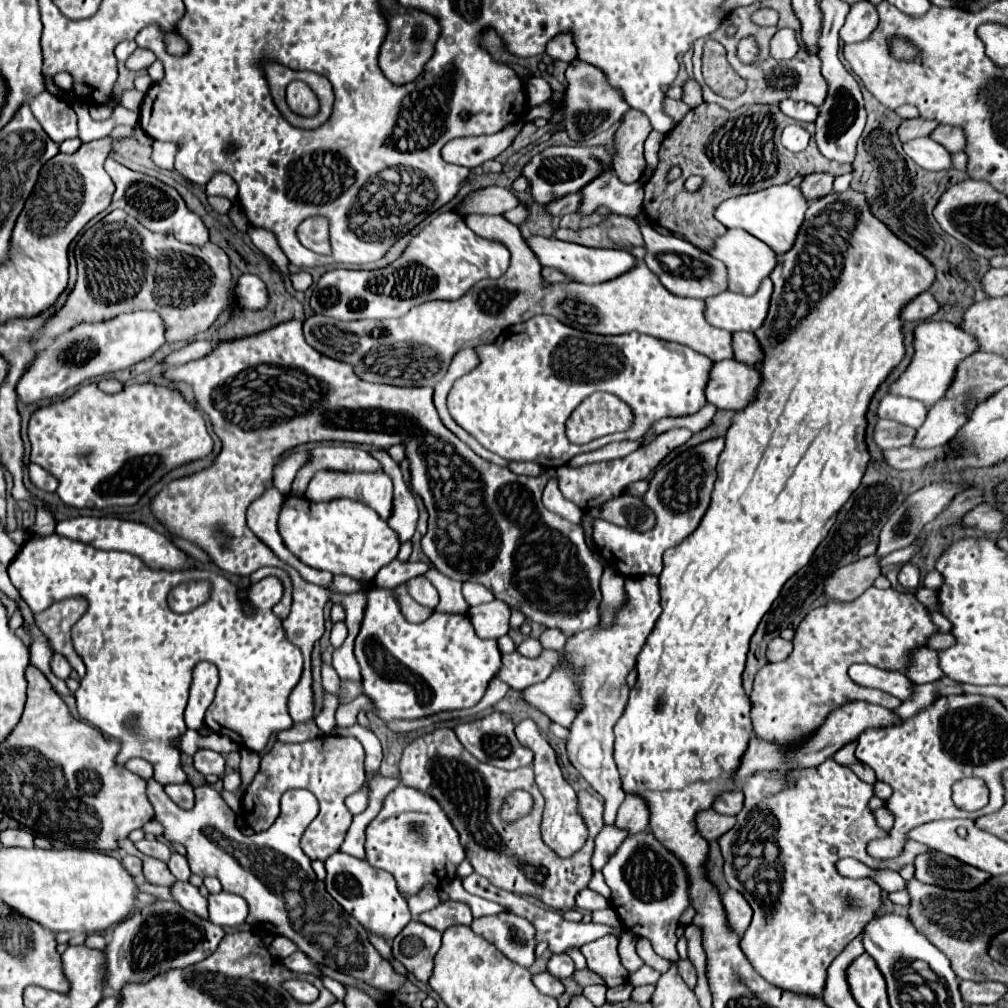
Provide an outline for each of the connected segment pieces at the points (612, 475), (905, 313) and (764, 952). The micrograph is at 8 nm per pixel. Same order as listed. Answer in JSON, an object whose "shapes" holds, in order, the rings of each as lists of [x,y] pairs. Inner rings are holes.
{"shapes":[[[[300,320],[280,322],[278,326],[258,334],[250,334],[234,340],[222,340],[204,358],[186,362],[176,368],[168,368],[164,372],[164,378],[172,382],[186,382],[192,386],[194,400],[208,414],[216,436],[222,440],[222,450],[218,452],[218,456],[208,468],[192,476],[184,476],[168,482],[152,498],[150,510],[172,536],[180,536],[196,544],[200,550],[204,550],[210,556],[212,564],[216,564],[220,570],[238,574],[238,576],[250,576],[262,566],[276,566],[290,572],[290,568],[284,562],[280,562],[274,556],[274,552],[266,544],[262,544],[256,538],[256,534],[250,532],[250,528],[246,528],[246,520],[244,520],[246,508],[256,498],[260,498],[266,486],[272,482],[272,468],[276,458],[282,456],[286,450],[306,442],[322,442],[322,440],[368,444],[376,448],[390,448],[394,444],[404,444],[406,460],[410,464],[408,468],[410,468],[412,490],[422,496],[430,514],[428,532],[422,538],[422,550],[430,558],[430,562],[436,566],[436,570],[458,582],[478,582],[486,586],[498,600],[504,600],[512,608],[520,608],[524,616],[530,618],[532,622],[542,624],[546,628],[558,628],[566,636],[574,636],[600,622],[600,612],[598,612],[598,606],[602,600],[600,576],[606,564],[600,558],[595,558],[588,550],[584,534],[578,526],[574,526],[568,520],[562,520],[558,514],[544,508],[540,498],[546,482],[555,478],[565,498],[582,510],[588,510],[598,504],[604,504],[610,498],[620,496],[630,482],[646,480],[670,450],[684,444],[692,436],[688,428],[672,428],[664,434],[658,434],[656,440],[640,446],[636,452],[632,452],[626,458],[588,464],[580,468],[566,464],[552,470],[544,470],[540,476],[518,476],[508,468],[482,460],[460,438],[456,438],[456,434],[454,438],[440,436],[442,422],[438,418],[438,410],[432,400],[432,388],[398,388],[398,386],[370,384],[360,380],[352,372],[350,364],[332,360],[316,352],[310,344],[306,344]],[[268,364],[282,366],[282,368],[268,368]],[[212,392],[216,392],[214,396],[218,396],[216,402],[220,404],[220,408],[224,408],[222,412],[216,408],[216,404],[212,404]],[[254,412],[284,412],[284,414],[254,426]],[[238,416],[246,416],[244,422],[238,422]]],[[[922,292],[902,308],[902,320],[928,320],[938,312],[938,302],[930,292]]],[[[828,758],[824,760],[824,764],[816,766],[816,768],[802,768],[802,770],[788,770],[788,772],[780,772],[780,770],[770,770],[770,772],[758,772],[758,774],[752,774],[748,776],[748,780],[742,784],[742,792],[744,792],[744,808],[736,814],[736,824],[732,830],[728,830],[724,836],[718,838],[718,844],[720,844],[720,850],[722,850],[722,856],[724,856],[724,878],[728,882],[730,888],[736,888],[750,904],[750,908],[754,910],[754,916],[752,916],[752,924],[750,928],[746,930],[746,934],[742,936],[740,940],[740,948],[742,952],[746,954],[746,958],[750,960],[750,964],[754,966],[754,970],[764,978],[768,980],[770,984],[782,988],[782,990],[788,990],[788,992],[794,992],[794,994],[804,994],[804,996],[812,996],[812,998],[820,998],[822,992],[824,992],[824,984],[826,984],[826,968],[832,964],[832,960],[856,938],[856,934],[862,932],[862,928],[866,926],[866,922],[878,912],[880,908],[880,886],[868,878],[864,880],[852,880],[852,878],[844,878],[836,872],[836,862],[840,858],[846,858],[846,856],[852,856],[864,864],[868,864],[870,868],[890,868],[890,870],[900,870],[904,864],[912,864],[914,858],[920,854],[920,852],[928,852],[928,846],[920,844],[920,842],[908,842],[904,844],[904,852],[896,858],[890,858],[890,860],[878,860],[878,858],[872,858],[868,852],[866,852],[866,846],[870,840],[874,838],[884,838],[888,836],[888,832],[884,832],[882,828],[876,826],[876,820],[872,816],[872,812],[868,810],[868,800],[872,798],[872,784],[866,784],[862,782],[860,778],[854,776],[854,772],[848,768],[848,766],[842,766],[838,764],[834,758]]]]}

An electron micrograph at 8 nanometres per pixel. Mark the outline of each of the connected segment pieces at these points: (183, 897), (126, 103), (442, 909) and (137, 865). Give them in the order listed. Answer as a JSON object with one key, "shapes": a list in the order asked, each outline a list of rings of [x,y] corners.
{"shapes":[[[[176,880],[176,884],[172,884],[170,892],[172,892],[174,900],[176,900],[182,908],[192,910],[194,914],[198,914],[198,916],[202,916],[202,918],[208,918],[208,910],[206,910],[206,908],[208,908],[208,902],[206,902],[206,898],[200,894],[200,890],[198,890],[196,886],[192,886],[190,882],[180,882],[180,880]]],[[[124,92],[122,94],[122,106],[128,110],[140,110],[142,94],[140,92]]],[[[444,900],[436,908],[420,914],[420,922],[438,930],[438,932],[444,932],[448,926],[454,926],[454,924],[470,926],[472,912],[470,912],[470,906],[464,904],[464,902]]],[[[124,854],[124,856],[122,856],[122,864],[124,864],[124,868],[126,868],[134,878],[142,876],[142,860],[140,860],[140,858],[130,856],[130,854]]]]}

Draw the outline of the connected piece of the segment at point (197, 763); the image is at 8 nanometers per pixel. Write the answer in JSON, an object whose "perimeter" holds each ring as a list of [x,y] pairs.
{"perimeter":[[[198,748],[193,755],[193,765],[204,776],[224,774],[224,757],[210,748]]]}

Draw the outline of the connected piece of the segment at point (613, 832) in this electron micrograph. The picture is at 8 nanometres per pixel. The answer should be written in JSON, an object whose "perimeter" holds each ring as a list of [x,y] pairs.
{"perimeter":[[[604,824],[604,828],[596,836],[596,848],[592,856],[592,868],[602,870],[602,866],[608,862],[608,858],[616,852],[616,848],[626,840],[628,832],[624,828],[616,828],[616,824]]]}

